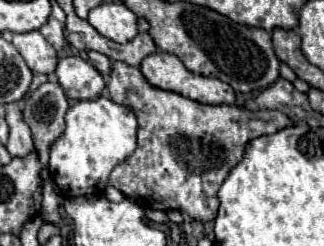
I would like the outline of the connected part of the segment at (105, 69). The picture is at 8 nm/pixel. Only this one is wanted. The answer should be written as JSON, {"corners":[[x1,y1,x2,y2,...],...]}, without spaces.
{"corners":[[89,51,87,55,89,55,89,63,91,63,103,77,107,77,107,75,111,73,111,61,109,61,109,57,105,57,103,53,97,53,97,51]]}

